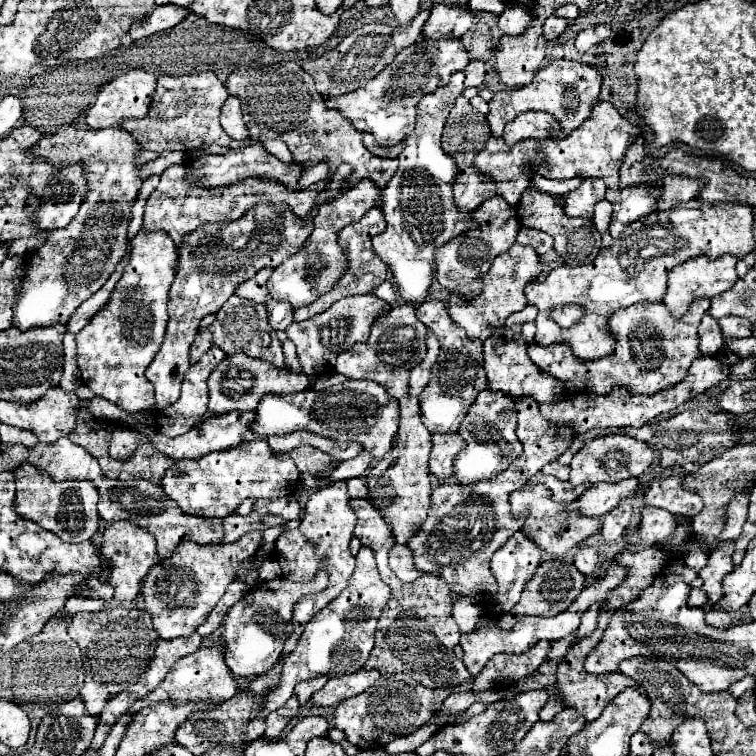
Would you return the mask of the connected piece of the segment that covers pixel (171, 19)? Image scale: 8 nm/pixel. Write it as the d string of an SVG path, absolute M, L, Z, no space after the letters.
M174 4L156 6L150 16L146 16L144 20L132 24L130 36L132 36L134 40L138 40L138 38L152 36L152 34L156 34L156 32L162 32L162 30L170 30L170 28L174 28L176 24L180 24L188 14L190 14L188 8L180 8L180 6L174 6Z

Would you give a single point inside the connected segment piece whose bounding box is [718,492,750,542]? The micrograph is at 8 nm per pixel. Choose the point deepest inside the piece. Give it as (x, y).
(736, 513)

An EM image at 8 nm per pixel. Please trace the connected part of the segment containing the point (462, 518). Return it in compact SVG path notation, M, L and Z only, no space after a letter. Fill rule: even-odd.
M512 398L518 406L516 406L516 414L518 414L518 426L516 426L516 434L524 446L524 452L520 458L516 458L516 462L512 462L512 466L506 472L500 472L496 478L484 480L484 482L476 482L472 486L462 486L462 484L442 484L436 486L430 494L430 508L428 508L428 518L424 520L424 526L420 526L420 530L416 530L416 534L412 536L412 540L408 540L408 548L412 550L414 556L414 566L420 572L426 574L434 574L440 576L444 582L448 582L450 590L458 596L470 596L476 598L478 602L488 602L494 598L496 594L496 578L490 572L490 558L492 554L504 546L504 542L522 526L524 518L514 518L510 512L510 504L508 504L508 494L518 490L520 486L526 484L526 480L540 472L544 464L558 460L560 454L564 454L576 432L570 430L568 424L550 424L548 420L544 420L544 416L538 410L538 402L534 398Z

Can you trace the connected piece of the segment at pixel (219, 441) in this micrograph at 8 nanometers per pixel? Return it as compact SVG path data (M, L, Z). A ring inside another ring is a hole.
M228 412L222 416L212 416L210 420L202 422L200 426L192 428L188 434L180 436L180 438L164 438L164 434L154 434L154 436L146 436L160 452L164 452L168 458L174 460L182 460L182 458L200 458L208 452L216 452L216 450L228 450L236 444L242 442L244 432L248 430L248 426L254 422L256 412Z

